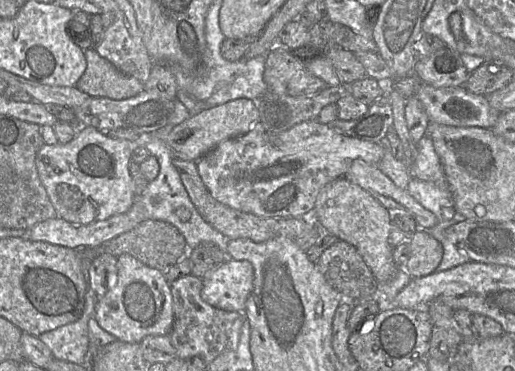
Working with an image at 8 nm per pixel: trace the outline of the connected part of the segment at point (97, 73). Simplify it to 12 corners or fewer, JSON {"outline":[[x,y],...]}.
{"outline":[[95,48],[76,87],[91,97],[122,100],[145,88]]}

